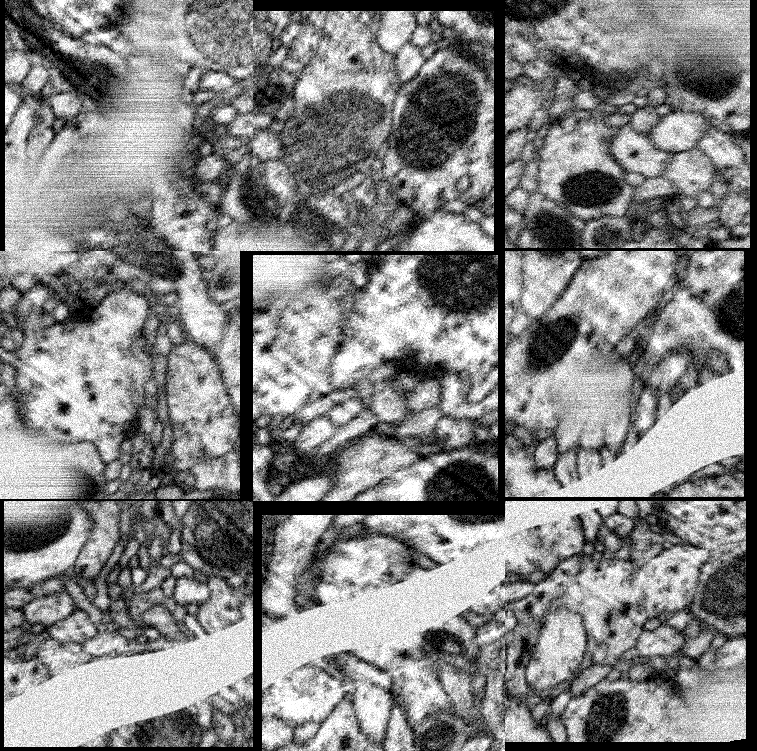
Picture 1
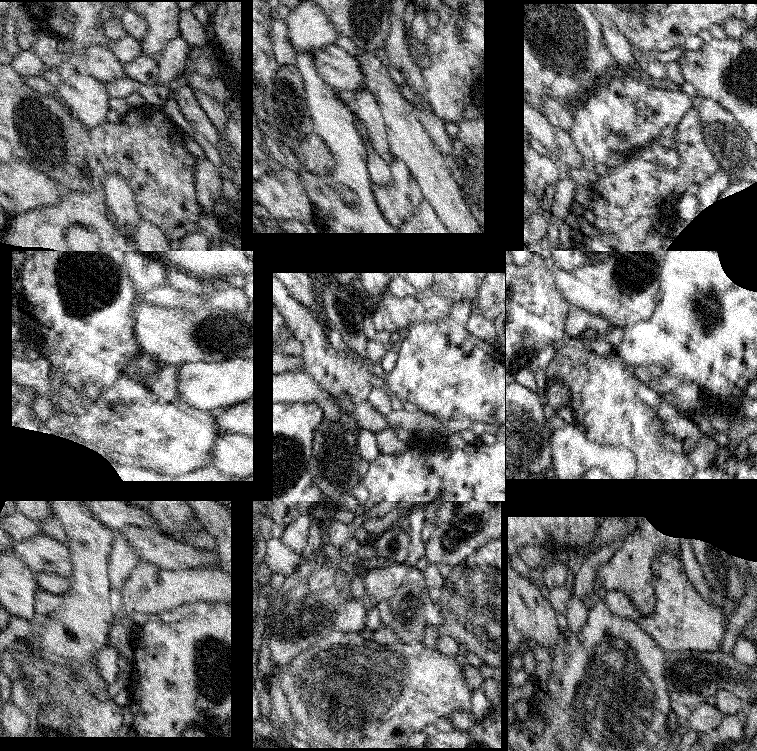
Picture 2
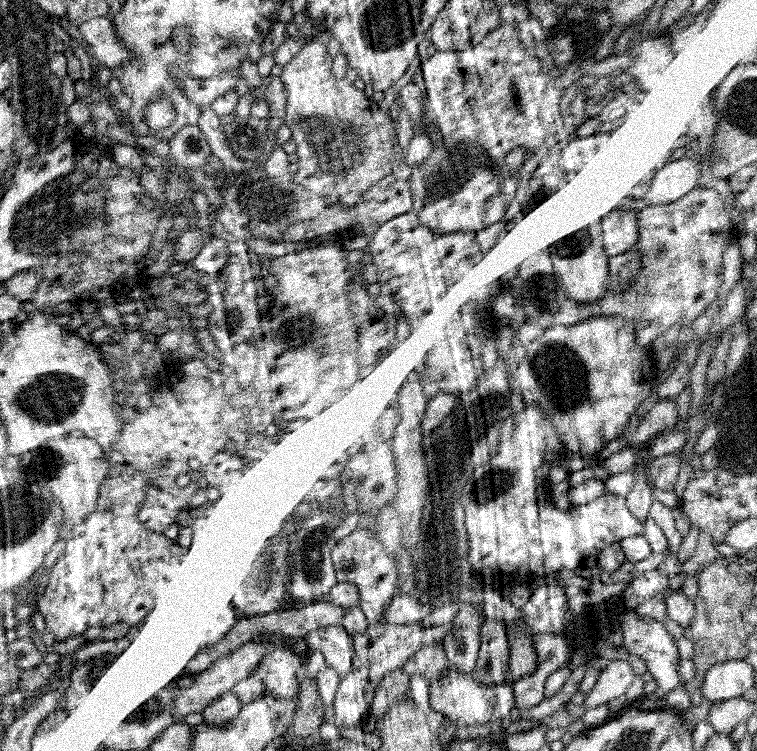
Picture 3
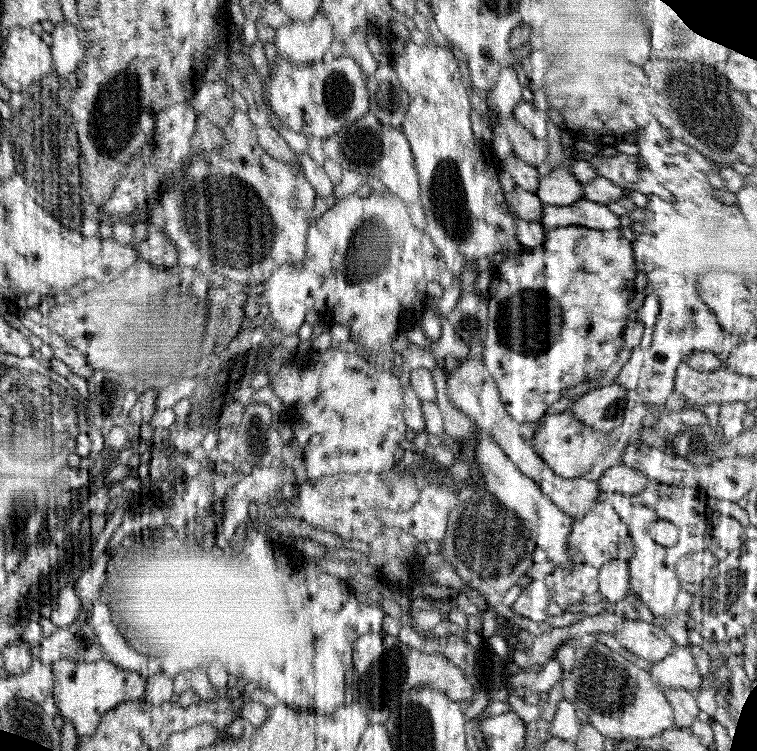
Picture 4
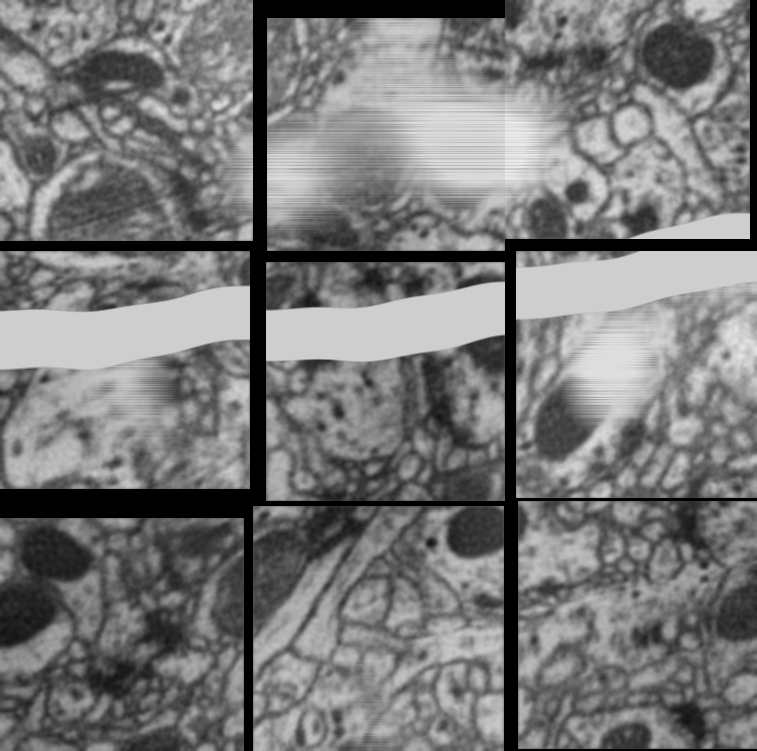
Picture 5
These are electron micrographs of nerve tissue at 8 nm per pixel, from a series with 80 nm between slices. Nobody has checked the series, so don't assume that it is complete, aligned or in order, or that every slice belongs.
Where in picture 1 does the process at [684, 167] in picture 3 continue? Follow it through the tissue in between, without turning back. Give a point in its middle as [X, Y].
[679, 134]

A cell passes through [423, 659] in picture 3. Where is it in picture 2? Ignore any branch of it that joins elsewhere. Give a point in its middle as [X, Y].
[47, 553]

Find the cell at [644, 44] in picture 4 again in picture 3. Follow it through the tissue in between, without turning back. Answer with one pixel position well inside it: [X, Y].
[749, 536]

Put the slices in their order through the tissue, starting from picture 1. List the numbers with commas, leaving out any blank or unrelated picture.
1, 4, 5, 2, 3

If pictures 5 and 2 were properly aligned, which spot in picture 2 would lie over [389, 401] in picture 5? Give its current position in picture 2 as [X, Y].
[436, 399]

